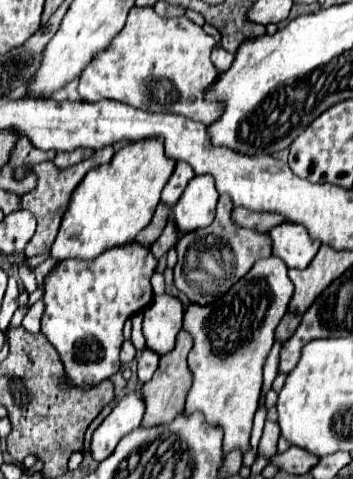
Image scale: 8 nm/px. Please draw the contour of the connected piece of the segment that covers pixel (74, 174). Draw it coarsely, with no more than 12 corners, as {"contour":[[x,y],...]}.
{"contour":[[113,147],[55,169],[35,165],[37,185],[21,195],[21,209],[37,219],[27,257],[51,249],[71,191],[87,171],[109,163]]}

